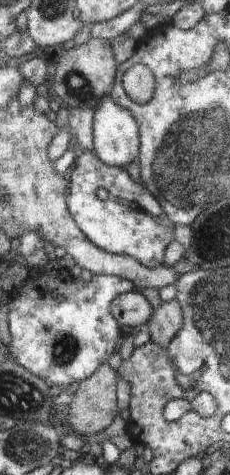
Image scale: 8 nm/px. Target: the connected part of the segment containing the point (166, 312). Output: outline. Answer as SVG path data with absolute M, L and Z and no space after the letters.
M175 299L163 302L146 324L146 330L150 332L150 342L162 345L164 349L175 340L182 328L183 309Z

